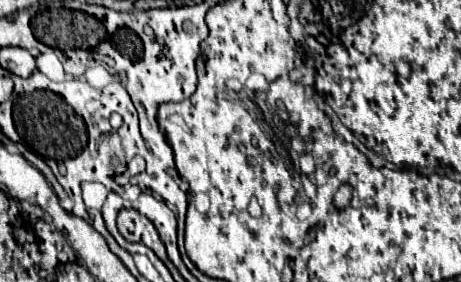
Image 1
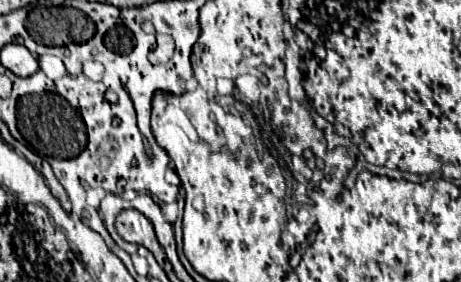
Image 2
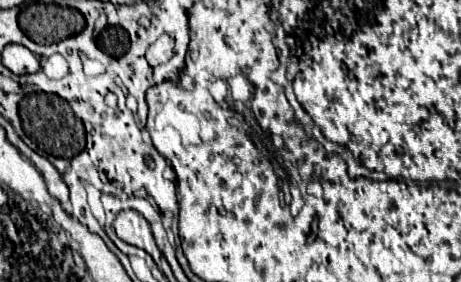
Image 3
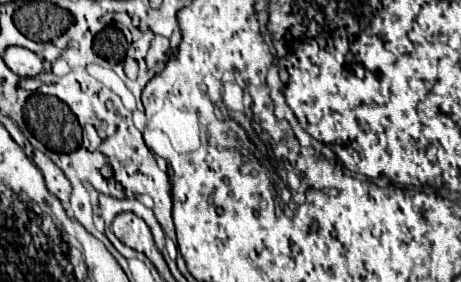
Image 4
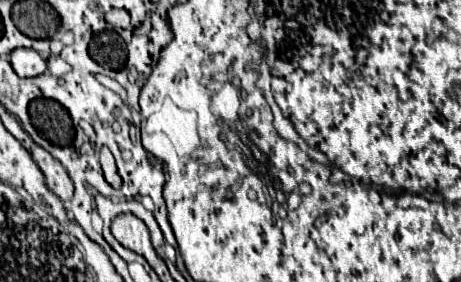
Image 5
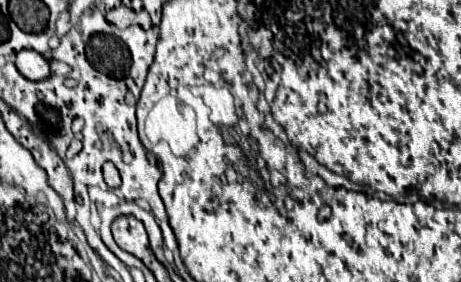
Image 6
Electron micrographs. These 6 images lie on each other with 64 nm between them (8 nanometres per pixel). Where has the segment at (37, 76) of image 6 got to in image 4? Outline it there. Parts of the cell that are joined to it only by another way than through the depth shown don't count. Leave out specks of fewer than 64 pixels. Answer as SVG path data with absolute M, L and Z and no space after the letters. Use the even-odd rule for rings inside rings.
M10 46L10 48L6 48L2 58L4 58L6 66L18 76L30 78L30 76L36 76L42 72L42 60L34 52L30 52L28 48Z

